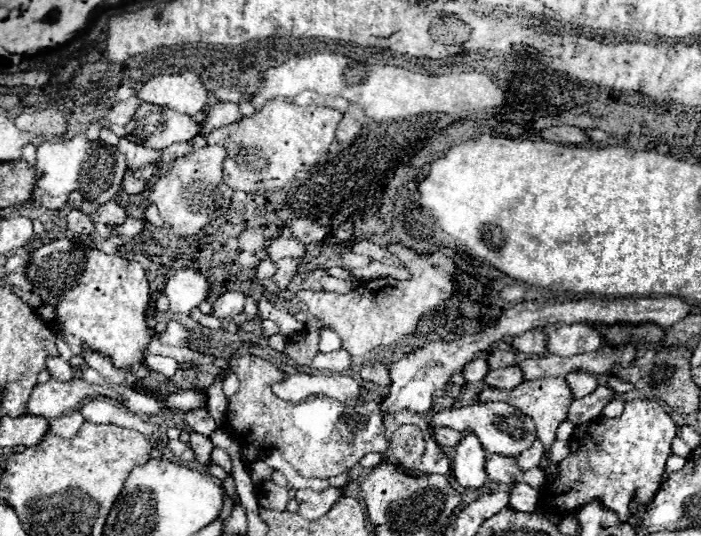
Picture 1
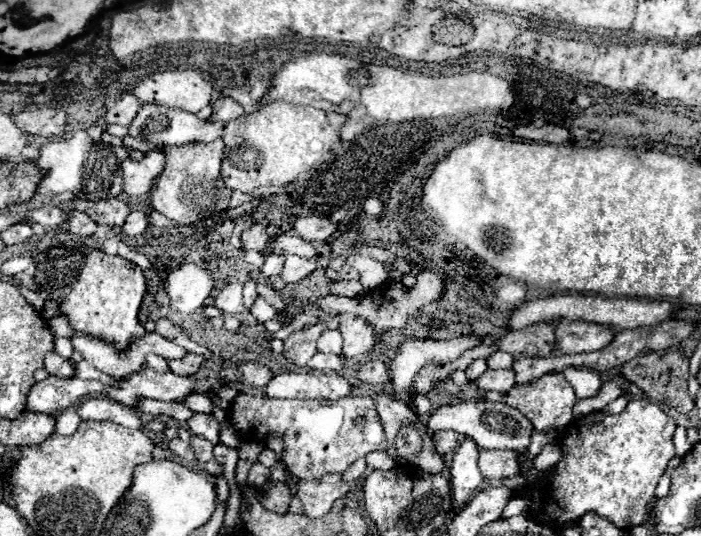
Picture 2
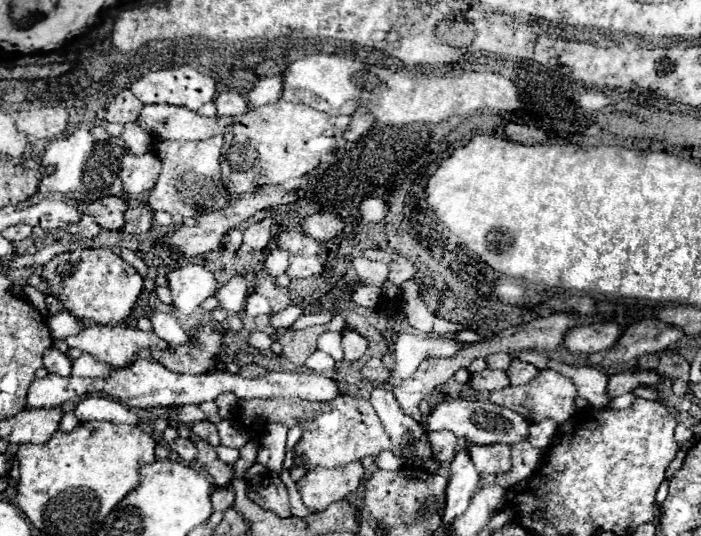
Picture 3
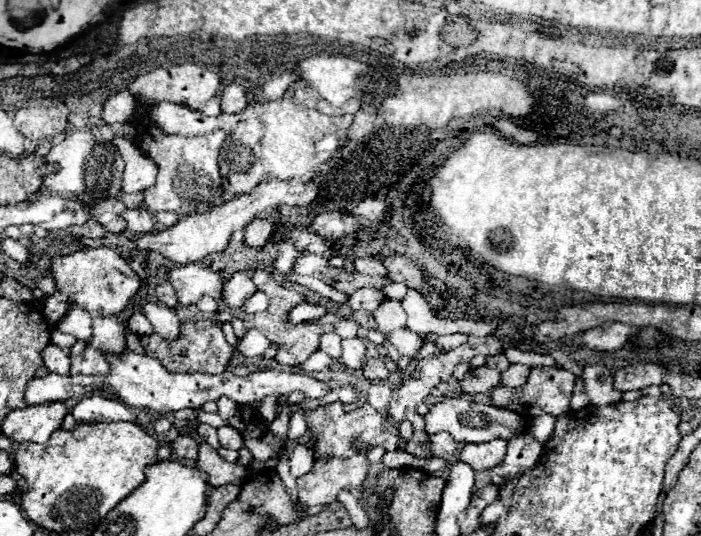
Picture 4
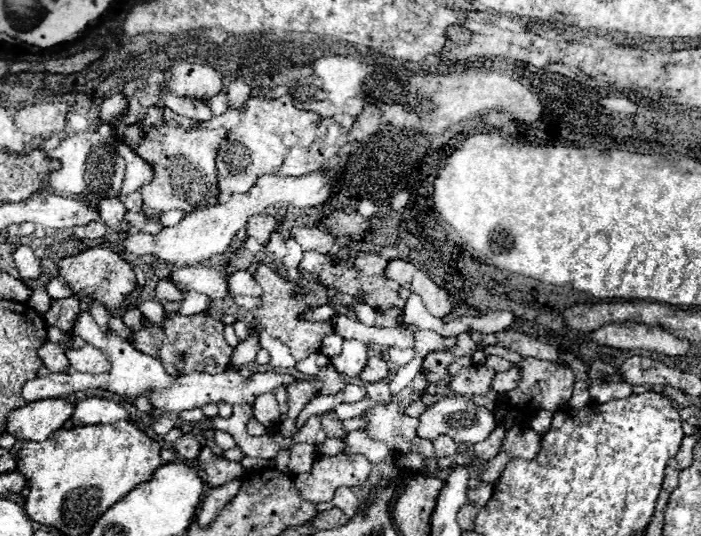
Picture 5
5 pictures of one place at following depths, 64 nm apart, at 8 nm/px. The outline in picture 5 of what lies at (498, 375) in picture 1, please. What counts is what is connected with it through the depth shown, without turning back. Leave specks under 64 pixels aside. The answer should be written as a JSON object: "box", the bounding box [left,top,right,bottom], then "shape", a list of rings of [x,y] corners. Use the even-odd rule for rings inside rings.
{"box":[450,366,496,396],"shape":[[[468,366],[462,368],[456,376],[452,376],[450,388],[454,394],[472,396],[472,394],[486,394],[490,390],[490,384],[494,380],[496,372],[490,372],[486,366]]]}

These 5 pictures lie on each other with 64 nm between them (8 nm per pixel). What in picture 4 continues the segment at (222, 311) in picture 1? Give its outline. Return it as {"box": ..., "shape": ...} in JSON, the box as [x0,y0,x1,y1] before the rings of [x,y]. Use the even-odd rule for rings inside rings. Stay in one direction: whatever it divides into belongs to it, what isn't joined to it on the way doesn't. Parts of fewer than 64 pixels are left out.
{"box":[222,272,256,308],"shape":[[[236,272],[226,284],[222,292],[222,300],[230,308],[242,308],[244,300],[256,292],[256,284],[246,276],[246,272]]]}

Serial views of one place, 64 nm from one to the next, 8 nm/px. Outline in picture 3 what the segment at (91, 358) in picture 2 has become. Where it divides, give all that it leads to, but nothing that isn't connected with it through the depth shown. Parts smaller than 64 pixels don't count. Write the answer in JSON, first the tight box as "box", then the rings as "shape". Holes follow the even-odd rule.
{"box":[66,326,170,370],"shape":[[[90,326],[76,338],[66,338],[66,342],[70,348],[80,348],[84,354],[94,356],[110,370],[126,368],[138,358],[140,350],[150,350],[152,346],[156,346],[158,350],[166,350],[170,346],[154,332],[124,330],[120,326],[116,328]]]}

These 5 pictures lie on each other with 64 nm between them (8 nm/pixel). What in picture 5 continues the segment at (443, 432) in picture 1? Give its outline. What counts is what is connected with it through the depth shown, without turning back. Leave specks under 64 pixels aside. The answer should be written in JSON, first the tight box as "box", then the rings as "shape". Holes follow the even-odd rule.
{"box":[434,436,456,458],"shape":[[[438,436],[434,440],[434,450],[436,450],[436,456],[438,458],[444,458],[444,456],[454,456],[456,454],[456,442],[448,436]]]}

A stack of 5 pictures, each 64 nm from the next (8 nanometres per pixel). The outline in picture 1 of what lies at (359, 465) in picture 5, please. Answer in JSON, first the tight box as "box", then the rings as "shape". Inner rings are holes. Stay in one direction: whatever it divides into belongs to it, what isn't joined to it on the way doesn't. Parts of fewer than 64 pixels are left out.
{"box":[294,488,342,520],"shape":[[[328,488],[324,492],[296,490],[294,498],[298,502],[298,514],[302,514],[306,520],[318,520],[330,510],[338,496],[342,496],[342,488]]]}

